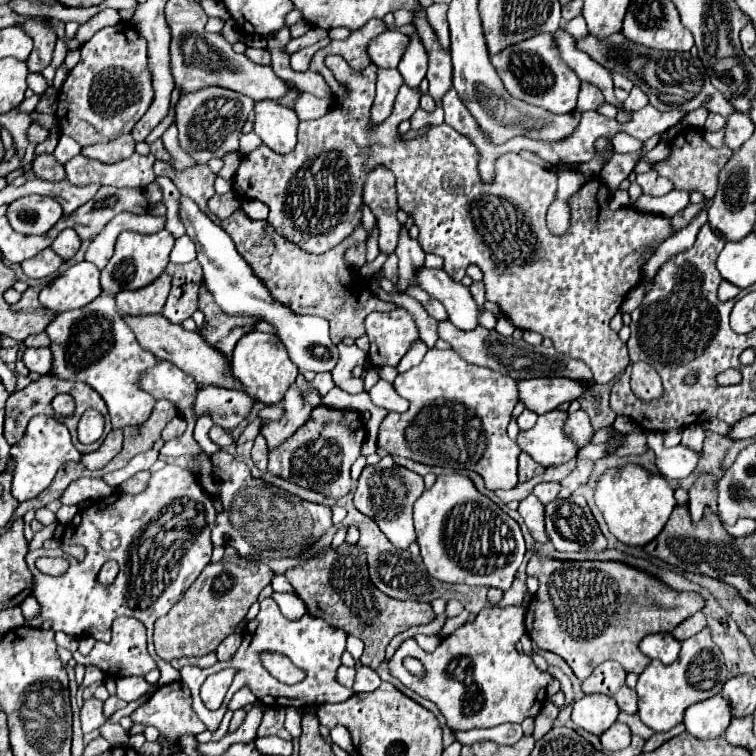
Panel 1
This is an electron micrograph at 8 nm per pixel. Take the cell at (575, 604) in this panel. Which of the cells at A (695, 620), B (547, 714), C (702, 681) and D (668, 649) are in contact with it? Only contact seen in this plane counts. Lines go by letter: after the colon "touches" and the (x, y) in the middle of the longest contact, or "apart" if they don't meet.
A: touches (686, 619)
B: apart
C: touches (646, 667)
D: touches (648, 635)

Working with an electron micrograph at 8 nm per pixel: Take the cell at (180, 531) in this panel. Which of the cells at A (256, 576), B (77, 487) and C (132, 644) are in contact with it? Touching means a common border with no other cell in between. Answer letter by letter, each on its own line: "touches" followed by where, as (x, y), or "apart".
A: touches (167, 612)
B: touches (104, 497)
C: touches (113, 622)

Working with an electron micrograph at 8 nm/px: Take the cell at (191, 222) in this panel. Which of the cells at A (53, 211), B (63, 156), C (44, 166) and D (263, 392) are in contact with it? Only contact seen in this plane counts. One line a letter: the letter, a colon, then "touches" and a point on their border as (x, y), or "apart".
A: apart
B: apart
C: apart
D: touches (287, 351)

